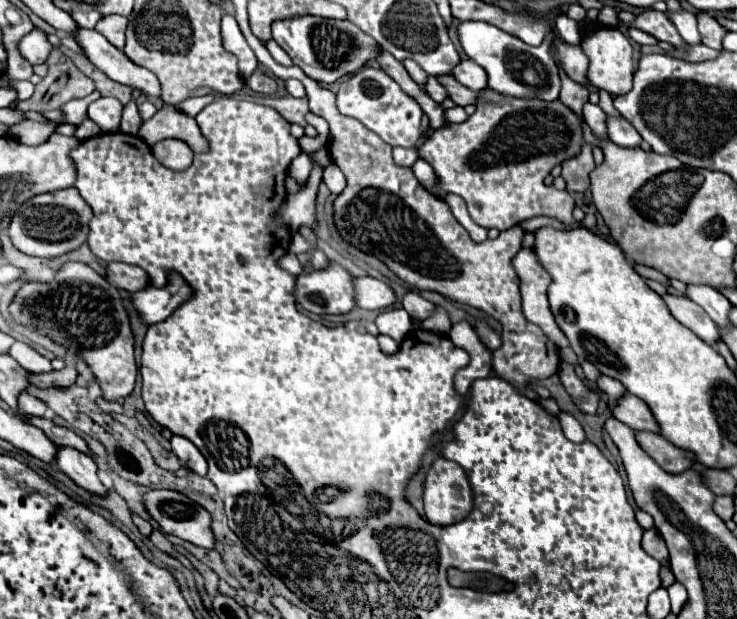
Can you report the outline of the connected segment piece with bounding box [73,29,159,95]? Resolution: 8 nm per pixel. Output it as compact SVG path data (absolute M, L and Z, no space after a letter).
M77 29L73 37L81 45L83 55L109 79L149 95L159 95L157 77L149 69L135 65L123 51L113 47L101 33L97 33L95 29Z

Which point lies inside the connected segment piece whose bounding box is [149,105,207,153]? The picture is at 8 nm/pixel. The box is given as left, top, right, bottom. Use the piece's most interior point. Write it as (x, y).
(176, 125)

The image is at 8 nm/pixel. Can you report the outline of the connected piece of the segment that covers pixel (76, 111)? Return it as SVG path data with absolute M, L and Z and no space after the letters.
M95 90L91 95L88 95L82 99L74 99L66 103L61 110L65 114L62 121L51 122L49 125L53 125L53 129L63 123L69 123L73 125L79 125L87 117L88 106L101 97L100 93Z

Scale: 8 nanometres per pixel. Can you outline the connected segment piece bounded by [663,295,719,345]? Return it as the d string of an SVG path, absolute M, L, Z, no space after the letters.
M663 295L663 301L671 311L671 315L681 325L689 327L705 343L713 345L715 341L719 341L717 325L711 321L711 317L707 317L707 313L703 313L703 309L699 309L699 305L695 305L687 297L677 297L677 295Z

